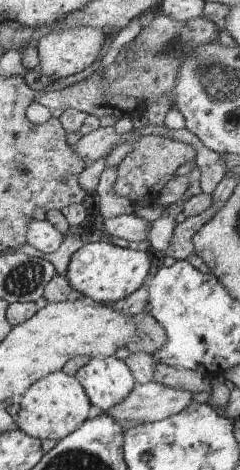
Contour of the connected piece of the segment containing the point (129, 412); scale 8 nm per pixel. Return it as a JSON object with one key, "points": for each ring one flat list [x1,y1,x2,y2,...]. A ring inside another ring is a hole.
{"points":[[157,382,136,384,119,405,108,409,106,413,122,426,129,421,154,422,185,411,195,401,193,394]]}

